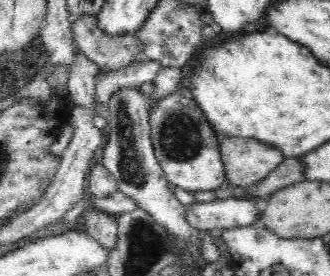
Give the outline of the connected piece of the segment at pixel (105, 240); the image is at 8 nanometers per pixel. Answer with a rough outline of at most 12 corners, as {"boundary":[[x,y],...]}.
{"boundary":[[87,210],[81,228],[103,248],[117,244],[116,217]]}

